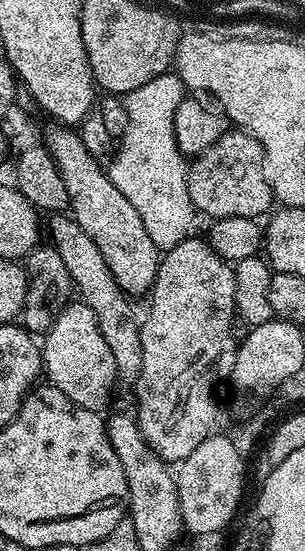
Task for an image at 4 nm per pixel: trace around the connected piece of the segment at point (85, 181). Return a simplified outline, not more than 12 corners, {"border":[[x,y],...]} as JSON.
{"border":[[45,126],[71,217],[129,297],[162,252],[79,130]]}

